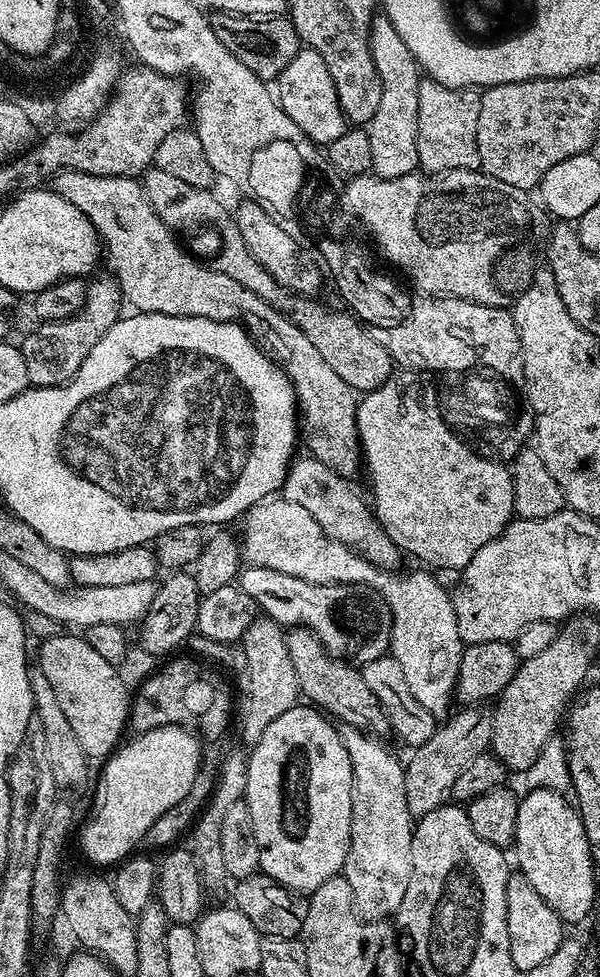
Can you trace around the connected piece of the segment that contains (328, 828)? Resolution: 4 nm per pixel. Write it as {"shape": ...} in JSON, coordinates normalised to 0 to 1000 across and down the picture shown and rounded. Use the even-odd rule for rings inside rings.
{"shape":[[[495,723],[477,727],[477,731],[457,735],[457,739],[450,739],[450,743],[443,743],[443,751],[437,751],[437,755],[428,762],[418,763],[413,776],[413,795],[407,810],[407,819],[417,829],[417,841],[423,841],[423,858],[430,862],[432,892],[502,915],[517,915],[523,911],[530,911],[530,907],[537,907],[537,903],[572,894],[587,857],[587,781],[583,772],[577,772],[577,764],[570,764],[570,755],[562,742],[538,728],[520,723],[512,724]]]}

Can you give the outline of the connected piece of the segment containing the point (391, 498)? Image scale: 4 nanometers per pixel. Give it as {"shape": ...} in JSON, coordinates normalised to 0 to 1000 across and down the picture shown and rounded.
{"shape":[[[687,379],[655,380],[652,387],[643,391],[637,391],[637,395],[630,395],[620,401],[605,402],[598,406],[593,416],[593,431],[597,432],[597,448],[600,449],[603,471],[610,476],[610,487],[613,483],[613,491],[620,494],[617,519],[625,524],[630,534],[643,542],[643,547],[650,547],[650,551],[665,559],[668,566],[680,568],[682,565],[690,572],[702,573],[707,576],[702,578],[720,583],[728,583],[727,581],[772,583],[783,575],[783,571],[790,571],[795,563],[803,559],[810,559],[810,555],[830,551],[830,547],[837,547],[840,539],[853,535],[857,531],[853,485],[845,474],[813,470],[812,467],[802,465],[788,455],[775,452],[748,438],[747,433],[740,431],[740,425],[733,422],[733,415],[725,400],[713,398],[712,401],[707,398],[705,391],[693,385],[698,384]]]}

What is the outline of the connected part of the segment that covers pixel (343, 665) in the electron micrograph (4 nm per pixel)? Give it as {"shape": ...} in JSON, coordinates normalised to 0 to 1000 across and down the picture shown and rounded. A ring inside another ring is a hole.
{"shape":[[[493,641],[478,648],[483,678],[490,678],[490,690],[500,700],[502,709],[515,712],[528,726],[538,727],[567,741],[585,741],[588,745],[603,745],[608,749],[640,751],[648,748],[647,732],[637,727],[630,714],[610,702],[610,694],[598,683],[577,676],[548,671],[527,650],[515,643]]]}

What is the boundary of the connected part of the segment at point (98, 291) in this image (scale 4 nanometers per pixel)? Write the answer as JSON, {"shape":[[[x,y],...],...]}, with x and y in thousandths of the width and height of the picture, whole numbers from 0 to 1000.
{"shape":[[[185,280],[162,281],[145,288],[143,309],[137,317],[122,323],[108,323],[103,328],[75,327],[42,348],[37,348],[33,357],[43,366],[43,383],[47,391],[57,397],[95,397],[108,393],[143,371],[143,362],[163,354],[163,346],[190,334],[190,330],[203,322],[203,304],[193,284]]]}

